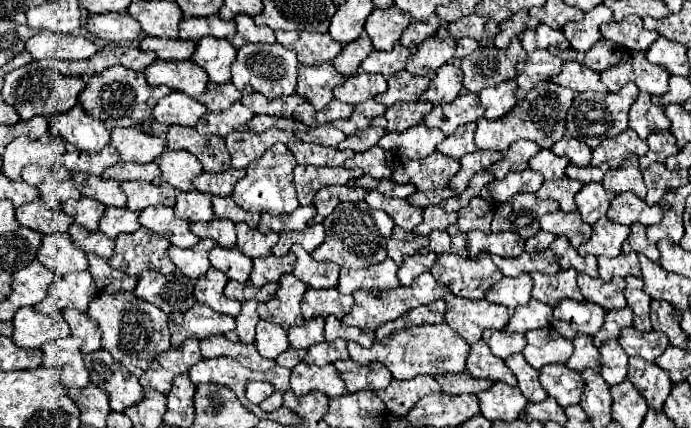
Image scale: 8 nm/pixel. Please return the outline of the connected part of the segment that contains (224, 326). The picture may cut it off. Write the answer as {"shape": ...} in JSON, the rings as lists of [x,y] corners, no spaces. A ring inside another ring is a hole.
{"shape":[[[194,304],[188,312],[174,312],[169,315],[168,322],[171,345],[176,348],[188,338],[210,338],[216,334],[226,334],[234,328],[234,318],[226,314],[218,314],[204,304]]]}

